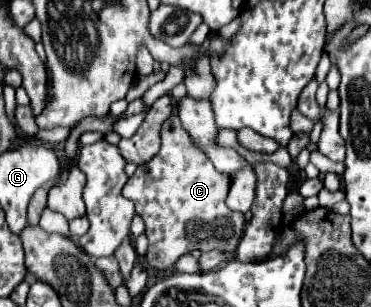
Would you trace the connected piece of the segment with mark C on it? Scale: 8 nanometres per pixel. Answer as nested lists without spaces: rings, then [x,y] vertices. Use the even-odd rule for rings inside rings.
[[[176,113],[168,121],[164,121],[160,137],[162,137],[162,147],[160,147],[158,155],[152,161],[136,167],[136,173],[128,179],[128,183],[122,189],[122,195],[134,201],[136,213],[146,223],[146,237],[150,241],[146,261],[156,269],[170,269],[176,259],[180,259],[184,253],[192,253],[194,249],[198,249],[198,251],[214,251],[216,249],[220,253],[228,253],[230,261],[236,259],[236,247],[244,233],[244,215],[230,211],[224,203],[226,195],[228,195],[228,187],[230,187],[228,177],[218,173],[212,167],[210,159],[194,147],[192,139],[184,131]]]

